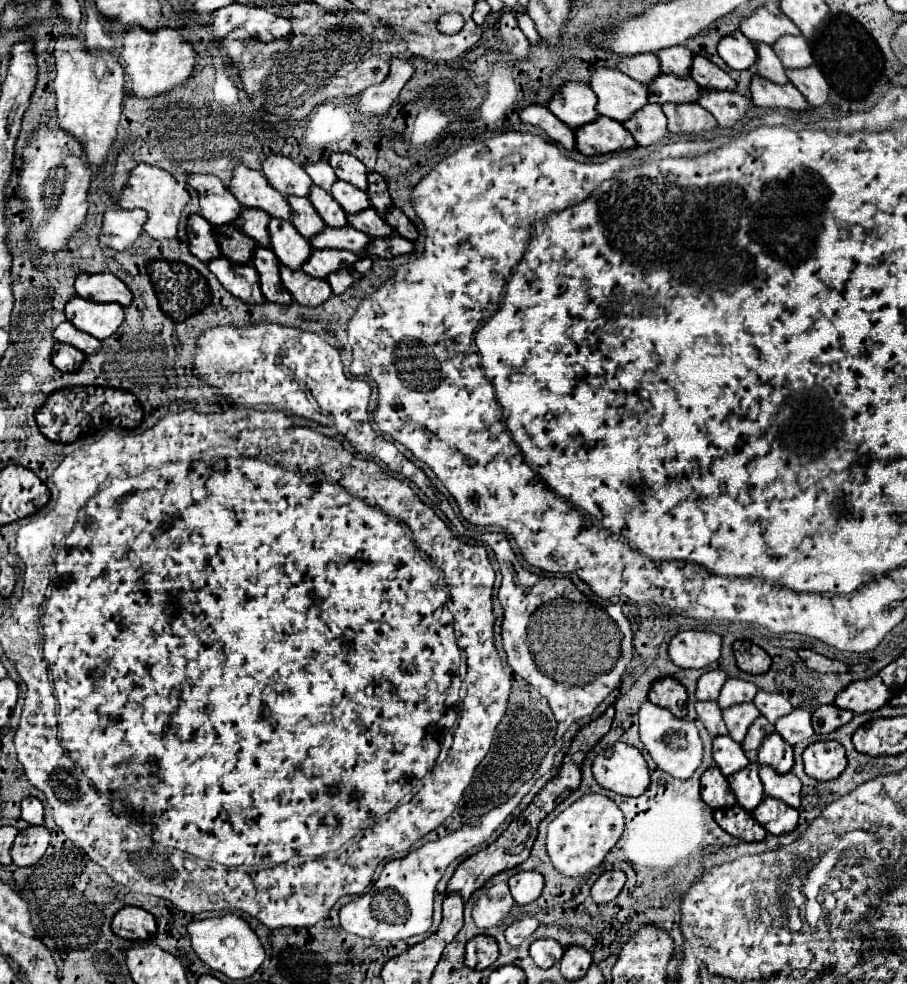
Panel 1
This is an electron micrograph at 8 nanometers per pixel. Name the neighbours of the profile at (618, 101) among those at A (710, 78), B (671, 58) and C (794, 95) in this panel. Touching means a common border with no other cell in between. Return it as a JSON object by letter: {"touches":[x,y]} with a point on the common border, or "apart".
{"A":"apart","B":"apart","C":"apart"}

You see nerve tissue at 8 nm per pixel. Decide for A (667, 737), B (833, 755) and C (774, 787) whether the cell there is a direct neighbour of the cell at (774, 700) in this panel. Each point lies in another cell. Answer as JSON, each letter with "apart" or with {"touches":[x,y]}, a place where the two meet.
{"A":"apart","B":"apart","C":"apart"}

